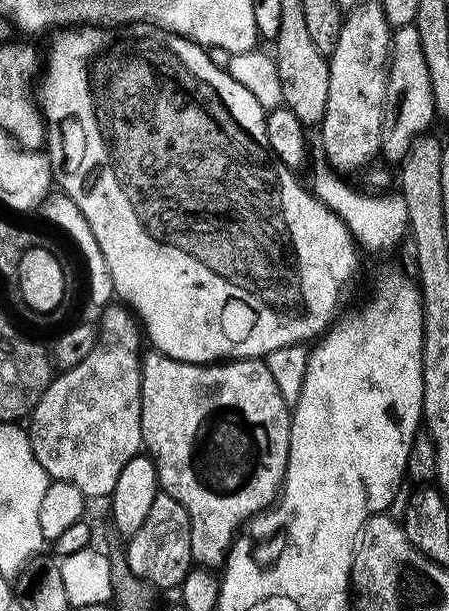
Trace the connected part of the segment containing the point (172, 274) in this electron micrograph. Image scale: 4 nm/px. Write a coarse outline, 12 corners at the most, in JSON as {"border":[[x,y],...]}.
{"border":[[49,44],[39,107],[156,351],[324,336],[359,245],[202,45]]}

